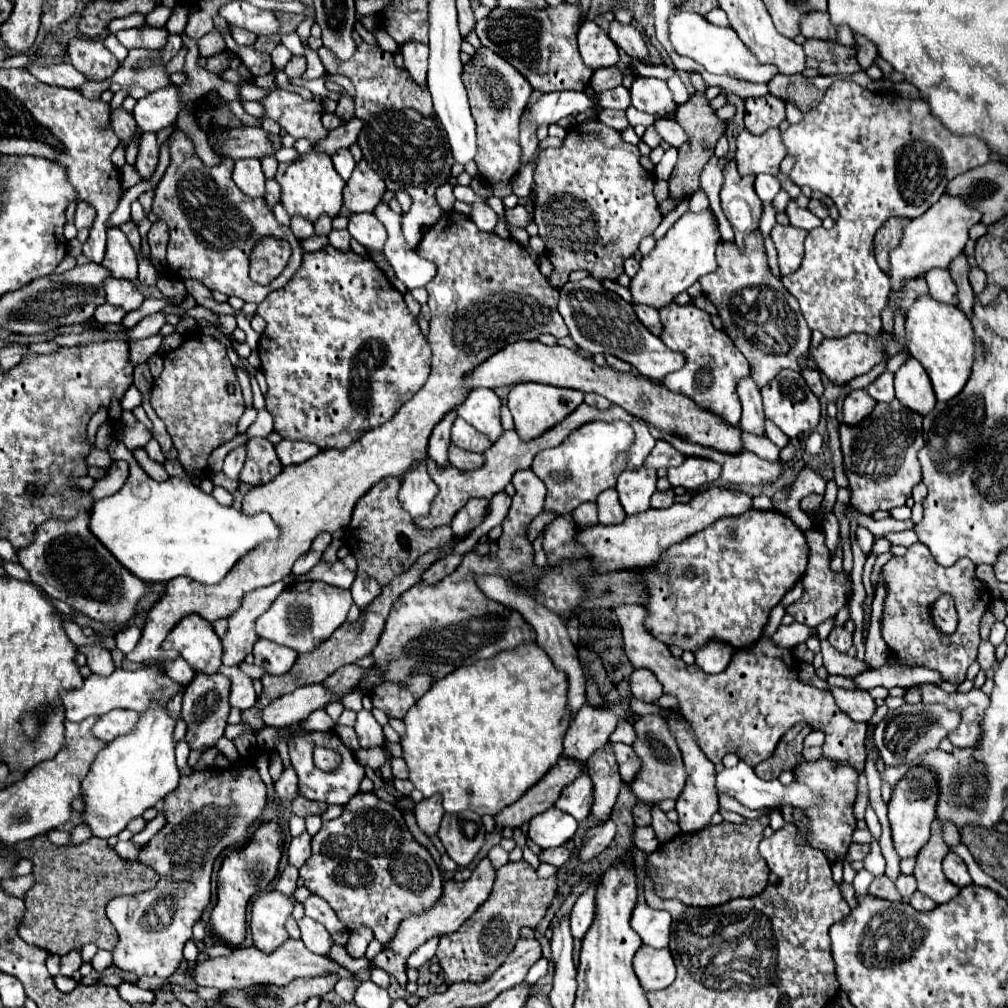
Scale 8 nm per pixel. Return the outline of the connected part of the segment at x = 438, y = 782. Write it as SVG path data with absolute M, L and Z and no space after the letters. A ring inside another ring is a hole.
M536 642L496 654L496 658L472 666L460 666L460 670L454 670L448 678L434 682L404 718L406 736L400 744L404 748L402 758L410 768L410 782L426 798L442 794L444 810L450 814L462 810L476 810L480 816L498 814L504 806L516 802L558 762L564 732L572 722L572 718L564 714L568 706L566 698L566 674L554 670L552 660Z

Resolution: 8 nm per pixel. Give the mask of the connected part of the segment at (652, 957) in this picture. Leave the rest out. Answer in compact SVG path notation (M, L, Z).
M642 946L634 956L634 974L644 990L660 990L676 978L676 966L668 948Z

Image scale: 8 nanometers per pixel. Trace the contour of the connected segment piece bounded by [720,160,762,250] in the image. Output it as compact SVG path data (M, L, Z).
M734 160L724 166L724 184L720 190L720 200L724 216L734 228L736 246L744 250L744 236L758 228L762 202L754 192L754 176L740 176Z

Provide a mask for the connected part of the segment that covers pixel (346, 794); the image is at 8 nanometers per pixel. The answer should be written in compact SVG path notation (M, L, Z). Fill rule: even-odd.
M328 730L328 732L308 732L308 734L296 734L296 736L290 736L288 738L288 750L290 750L290 760L292 760L292 766L298 774L298 792L308 798L308 800L314 800L314 802L326 802L326 804L338 804L338 806L346 806L350 802L350 798L354 794L358 794L360 790L360 782L364 778L364 768L360 766L360 762L356 760L354 752L348 750L342 740L338 738L338 734L334 730ZM316 746L324 746L328 750L336 750L342 758L340 766L332 772L324 772L320 768L314 766L314 760L312 760L312 750Z

